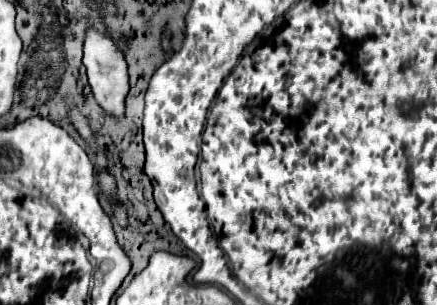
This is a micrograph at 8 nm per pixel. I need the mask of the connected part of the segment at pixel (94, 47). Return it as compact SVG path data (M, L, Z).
M87 26L85 30L85 44L83 44L83 64L87 68L89 86L95 94L95 100L103 106L107 114L121 116L123 114L123 100L129 90L129 76L127 76L127 64L123 60L123 54L113 44L111 38L107 38L99 28Z

